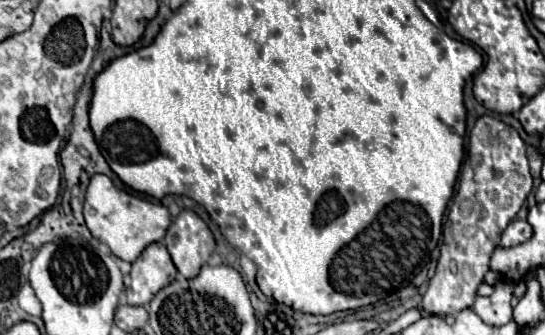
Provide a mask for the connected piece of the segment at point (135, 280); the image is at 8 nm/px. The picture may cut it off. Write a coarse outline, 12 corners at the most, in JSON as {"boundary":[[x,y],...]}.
{"boundary":[[161,243],[137,257],[127,303],[147,305],[175,279],[177,269]]}

